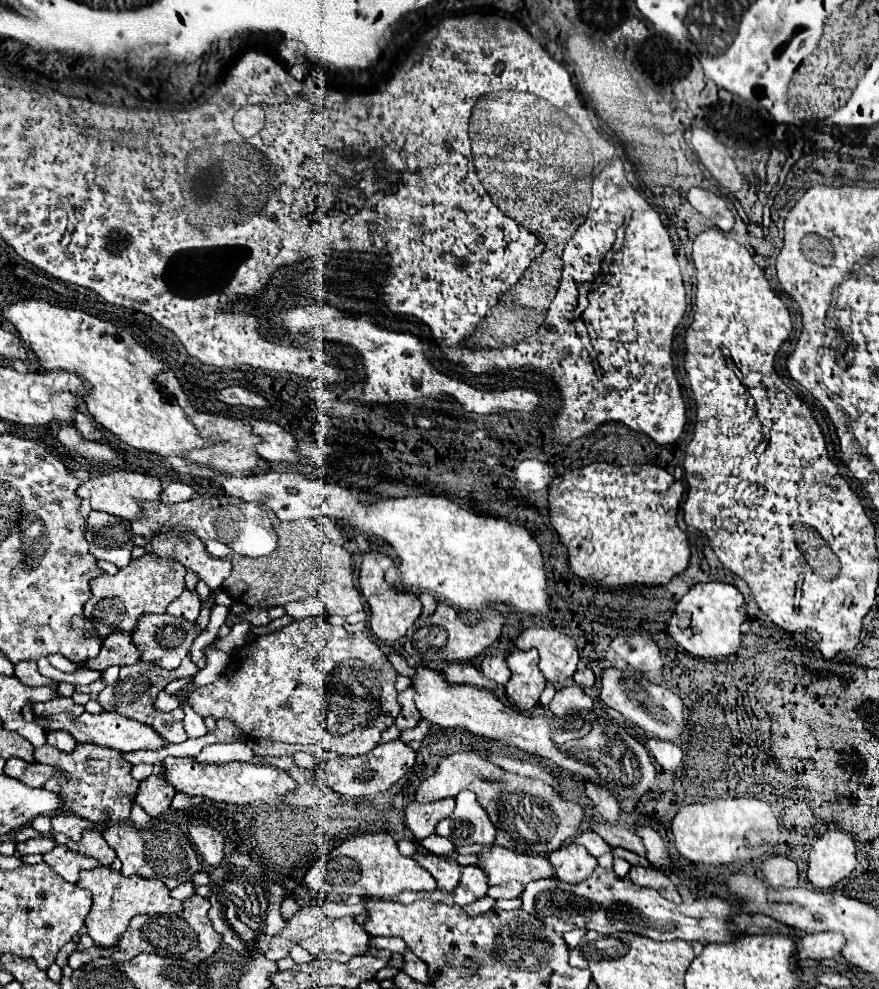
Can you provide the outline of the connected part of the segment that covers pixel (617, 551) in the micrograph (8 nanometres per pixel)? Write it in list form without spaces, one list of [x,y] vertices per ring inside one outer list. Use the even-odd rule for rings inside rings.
[[[591,463],[579,469],[573,469],[565,475],[559,475],[551,481],[549,485],[549,513],[551,513],[551,525],[555,527],[555,531],[559,533],[561,543],[567,547],[567,557],[569,557],[569,567],[571,573],[581,577],[585,583],[589,585],[665,585],[669,583],[675,575],[681,575],[691,561],[691,543],[685,531],[681,531],[677,527],[677,509],[679,509],[679,501],[683,495],[683,483],[675,481],[673,475],[669,475],[667,471],[663,471],[661,467],[656,465],[616,465],[612,463]]]

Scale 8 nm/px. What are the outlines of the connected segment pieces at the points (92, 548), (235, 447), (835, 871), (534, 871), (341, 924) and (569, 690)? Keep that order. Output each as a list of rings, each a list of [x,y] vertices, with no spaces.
[[[91,511],[85,525],[85,539],[89,543],[89,553],[95,559],[107,559],[117,567],[131,563],[133,531],[129,521],[121,521],[109,513]]]
[[[197,413],[193,417],[189,417],[193,421],[193,425],[197,427],[197,431],[213,441],[219,441],[215,447],[207,447],[207,449],[199,449],[189,453],[189,457],[193,457],[195,463],[205,463],[205,465],[213,465],[215,469],[227,471],[227,473],[251,473],[257,463],[259,463],[259,455],[255,451],[255,445],[261,443],[261,437],[253,433],[253,429],[239,421],[239,419],[229,419],[225,415],[213,415],[213,413]]]
[[[827,831],[825,835],[821,835],[809,853],[807,875],[811,875],[811,865],[813,885],[819,889],[833,887],[857,865],[853,835],[843,831]]]
[[[493,845],[489,851],[481,851],[479,859],[491,885],[499,885],[503,881],[519,881],[521,885],[527,885],[537,879],[553,877],[553,865],[547,857],[519,855],[499,845]]]
[[[319,906],[303,907],[303,939],[311,939],[311,945],[305,945],[309,953],[319,959],[347,963],[355,955],[363,955],[369,945],[369,933],[353,917],[331,918],[324,914]]]
[[[579,685],[559,689],[553,701],[549,703],[549,711],[555,713],[557,717],[565,717],[571,711],[583,711],[591,707],[593,707],[593,699]]]

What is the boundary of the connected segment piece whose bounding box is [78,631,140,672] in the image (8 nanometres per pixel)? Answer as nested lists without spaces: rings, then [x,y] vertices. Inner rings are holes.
[[[115,631],[103,639],[97,657],[88,659],[78,667],[103,672],[110,666],[133,665],[139,660],[140,653],[131,641],[131,633]]]

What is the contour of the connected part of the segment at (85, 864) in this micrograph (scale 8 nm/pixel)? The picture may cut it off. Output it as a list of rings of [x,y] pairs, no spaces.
[[[55,845],[55,849],[51,849],[49,853],[43,855],[43,861],[49,863],[69,883],[77,883],[79,881],[79,871],[95,869],[95,867],[101,865],[97,859],[93,859],[89,855],[73,853],[65,845]]]

